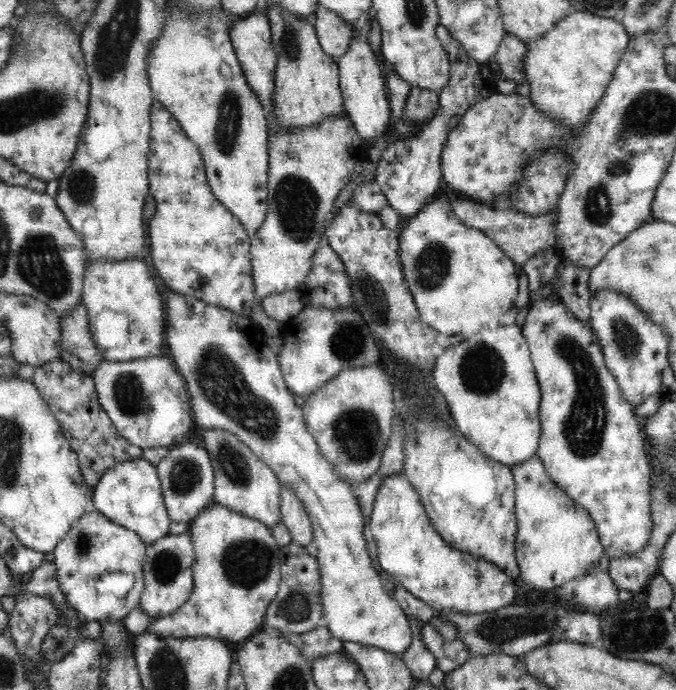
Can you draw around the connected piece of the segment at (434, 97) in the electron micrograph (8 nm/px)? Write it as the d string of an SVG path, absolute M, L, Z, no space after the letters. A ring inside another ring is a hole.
M412 86L405 103L404 119L418 124L435 115L439 96L433 90Z

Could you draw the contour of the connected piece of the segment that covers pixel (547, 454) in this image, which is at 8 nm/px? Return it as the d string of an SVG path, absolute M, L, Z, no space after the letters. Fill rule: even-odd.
M554 295L542 298L541 300L530 300L528 313L526 314L525 322L521 326L524 338L528 343L530 349L531 361L534 365L536 377L540 384L540 393L542 393L542 399L540 399L540 423L541 423L541 435L540 444L537 452L537 457L544 463L546 467L546 474L550 475L552 482L558 485L560 490L564 491L570 500L582 505L588 512L588 515L592 518L596 528L599 532L601 544L604 547L605 553L612 558L628 558L628 556L634 556L638 554L642 548L648 546L650 542L650 536L652 536L652 516L650 502L650 476L652 476L652 464L649 460L647 442L644 436L644 430L642 429L643 422L637 420L635 414L635 408L628 403L628 400L624 399L618 382L614 379L614 375L608 370L605 365L604 355L597 341L597 337L594 336L594 330L590 327L590 324L584 324L578 317L574 316L572 311L566 308L560 300Z

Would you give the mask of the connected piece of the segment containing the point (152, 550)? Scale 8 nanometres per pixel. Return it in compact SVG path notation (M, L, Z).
M189 531L178 535L168 534L147 545L143 566L144 588L139 602L144 614L158 620L176 612L188 600L193 589L194 559L195 550Z

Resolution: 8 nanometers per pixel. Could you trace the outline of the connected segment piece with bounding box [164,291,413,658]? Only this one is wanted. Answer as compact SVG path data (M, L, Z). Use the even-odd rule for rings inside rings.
M168 292L165 302L165 342L177 371L186 382L194 423L204 429L226 430L246 444L262 462L278 476L281 485L290 485L298 499L304 503L313 526L313 539L317 546L317 561L322 579L322 616L324 625L334 638L359 642L386 653L402 657L413 641L408 615L382 588L380 575L374 567L367 547L364 515L353 495L354 485L339 477L331 464L320 453L320 447L307 431L303 408L296 406L292 392L283 380L278 355L256 340L256 359L252 354L252 335L249 318L231 310L207 304L195 296Z

